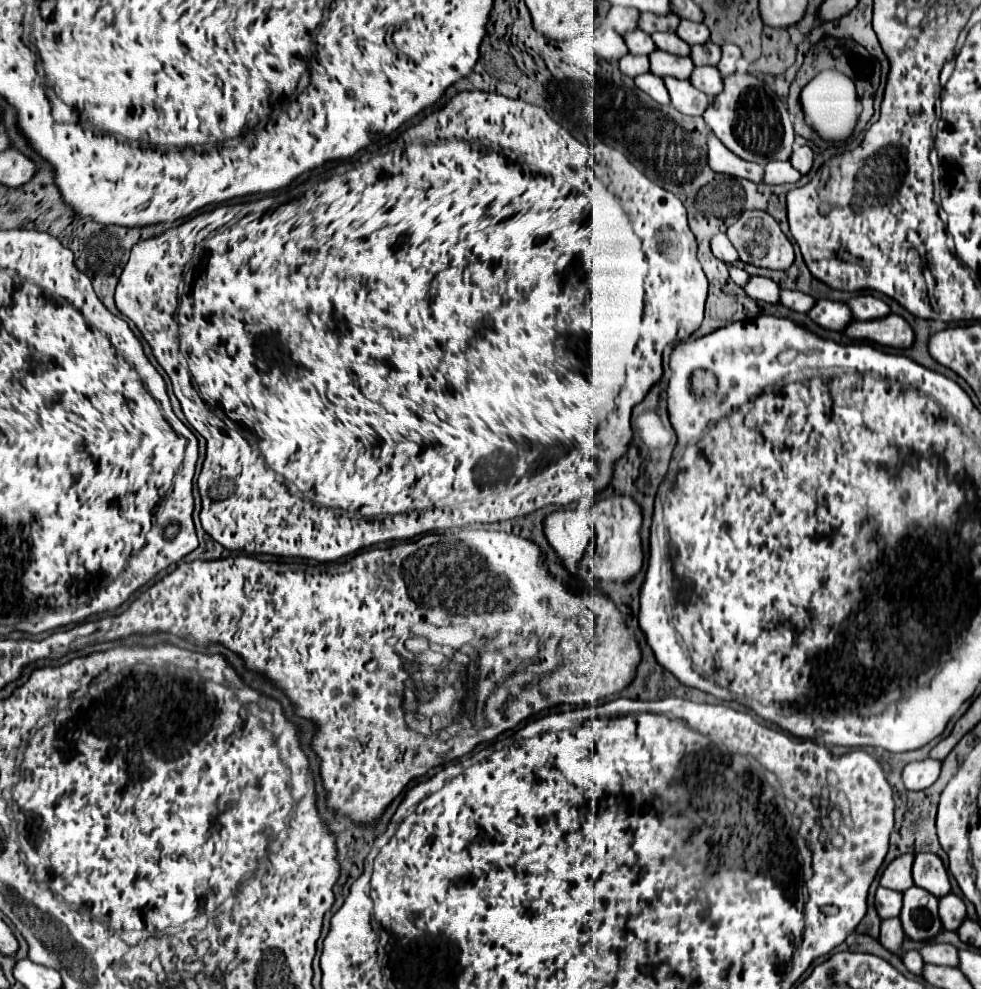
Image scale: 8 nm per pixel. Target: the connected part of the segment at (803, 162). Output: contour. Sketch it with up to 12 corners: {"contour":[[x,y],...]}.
{"contour":[[798,147],[790,157],[792,167],[806,175],[812,169],[810,147]]}

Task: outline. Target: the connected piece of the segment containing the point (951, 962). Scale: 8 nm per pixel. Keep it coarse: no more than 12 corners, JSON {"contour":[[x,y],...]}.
{"contour":[[946,943],[920,949],[930,965],[958,967],[958,949]]}

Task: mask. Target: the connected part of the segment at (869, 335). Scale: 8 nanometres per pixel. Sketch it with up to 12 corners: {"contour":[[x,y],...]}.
{"contour":[[900,315],[852,321],[844,333],[896,349],[914,343]]}

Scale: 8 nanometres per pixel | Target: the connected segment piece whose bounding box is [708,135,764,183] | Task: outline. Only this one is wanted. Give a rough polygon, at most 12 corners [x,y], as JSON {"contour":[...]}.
{"contour":[[714,135],[708,163],[716,173],[762,183],[764,167],[736,157]]}

